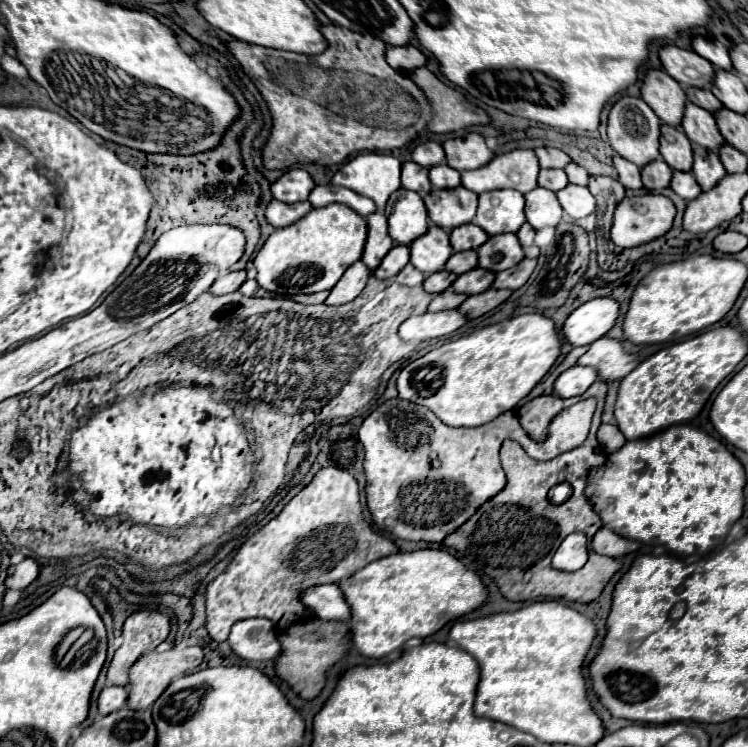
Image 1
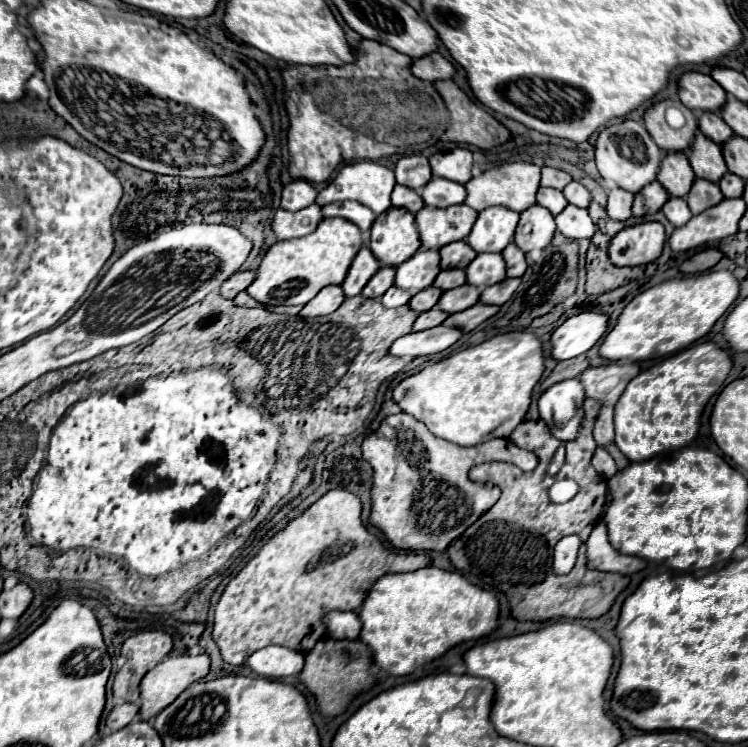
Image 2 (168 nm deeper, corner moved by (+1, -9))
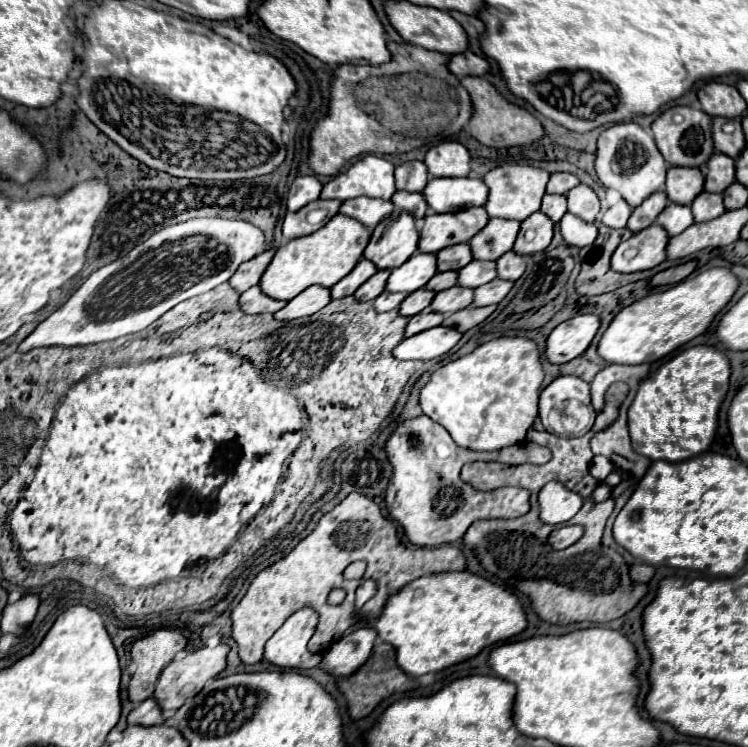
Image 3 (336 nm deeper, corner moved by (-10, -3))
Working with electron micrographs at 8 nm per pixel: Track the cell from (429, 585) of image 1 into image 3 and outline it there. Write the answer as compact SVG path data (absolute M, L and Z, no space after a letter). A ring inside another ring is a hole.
M464 570L427 575L411 581L407 587L403 587L397 595L393 595L387 601L381 617L367 625L377 631L381 641L391 643L395 647L397 665L407 675L419 677L419 675L437 673L451 665L467 661L477 653L481 653L485 647L491 647L499 641L507 641L509 637L523 633L527 629L527 617L517 595L513 595L513 592L504 585Z

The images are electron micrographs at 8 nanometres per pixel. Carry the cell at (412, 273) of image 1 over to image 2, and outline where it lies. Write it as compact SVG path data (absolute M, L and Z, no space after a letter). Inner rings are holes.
M390 287L384 295L382 295L382 303L386 305L386 307L402 307L402 305L406 305L410 299L412 299L412 291L408 291L408 289L400 289L400 287Z

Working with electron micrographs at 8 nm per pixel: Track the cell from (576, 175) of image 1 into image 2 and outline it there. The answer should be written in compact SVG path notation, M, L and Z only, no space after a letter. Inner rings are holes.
M572 181L572 183L568 183L566 187L564 187L564 197L568 199L568 203L572 203L572 205L578 205L578 207L588 207L590 205L590 201L592 201L592 197L590 197L590 191L582 185L582 183L578 183L578 181Z

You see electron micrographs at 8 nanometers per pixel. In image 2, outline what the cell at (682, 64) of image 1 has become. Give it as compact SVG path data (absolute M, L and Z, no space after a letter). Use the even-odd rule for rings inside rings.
M686 71L680 75L678 95L692 111L718 111L726 101L726 91L710 75L698 71Z

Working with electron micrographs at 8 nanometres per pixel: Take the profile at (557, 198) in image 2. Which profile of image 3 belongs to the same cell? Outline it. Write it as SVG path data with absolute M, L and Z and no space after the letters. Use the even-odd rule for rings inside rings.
M543 195L541 211L543 211L553 223L559 223L561 217L567 213L567 199L565 199L565 195Z

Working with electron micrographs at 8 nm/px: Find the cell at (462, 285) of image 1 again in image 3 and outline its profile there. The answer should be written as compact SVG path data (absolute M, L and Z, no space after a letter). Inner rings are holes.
M449 287L441 293L435 293L431 305L429 305L429 311L435 311L435 313L455 313L455 311L461 311L465 307L471 305L471 299L473 299L473 289L465 289L465 287Z

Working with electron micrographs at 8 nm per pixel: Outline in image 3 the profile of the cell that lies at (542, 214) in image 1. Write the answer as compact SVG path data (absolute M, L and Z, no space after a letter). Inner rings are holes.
M537 211L535 215L527 217L521 223L513 251L517 255L535 255L535 253L547 249L547 245L551 243L551 237L553 237L551 219L547 219L547 215L543 215L541 211Z

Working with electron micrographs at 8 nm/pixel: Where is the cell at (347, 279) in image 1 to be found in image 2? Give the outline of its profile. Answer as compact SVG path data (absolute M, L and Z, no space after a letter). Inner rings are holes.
M328 285L326 289L322 289L302 311L302 317L320 317L320 315L330 315L334 313L342 303L344 303L346 295L342 291L342 285Z

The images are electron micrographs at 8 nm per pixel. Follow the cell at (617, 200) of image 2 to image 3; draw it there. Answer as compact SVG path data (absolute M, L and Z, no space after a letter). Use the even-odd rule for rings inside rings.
M621 199L617 205L613 205L611 209L607 209L607 211L603 213L601 223L603 223L605 227L611 227L611 229L623 229L623 227L627 225L629 215L631 215L631 209L627 209L627 205L625 205L623 199Z

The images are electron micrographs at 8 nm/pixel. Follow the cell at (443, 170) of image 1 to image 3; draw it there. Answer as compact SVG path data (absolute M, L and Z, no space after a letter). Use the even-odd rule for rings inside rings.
M459 177L459 179L429 179L423 189L423 197L431 211L449 213L461 211L469 207L483 207L487 203L489 189L483 179L475 177Z

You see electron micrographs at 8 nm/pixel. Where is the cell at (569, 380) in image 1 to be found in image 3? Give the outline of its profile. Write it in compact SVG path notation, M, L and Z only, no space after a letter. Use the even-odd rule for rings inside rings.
M557 377L553 383L549 383L541 391L539 399L539 417L545 427L545 431L557 431L559 437L579 437L585 435L595 421L595 411L591 407L591 397L589 397L589 383L585 383L579 377Z

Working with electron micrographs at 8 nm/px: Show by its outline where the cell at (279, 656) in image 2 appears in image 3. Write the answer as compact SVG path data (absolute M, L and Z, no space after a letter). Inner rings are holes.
M301 607L287 617L265 645L265 661L277 667L289 669L311 669L317 667L319 655L307 651L307 643L315 633L317 611L313 607Z

